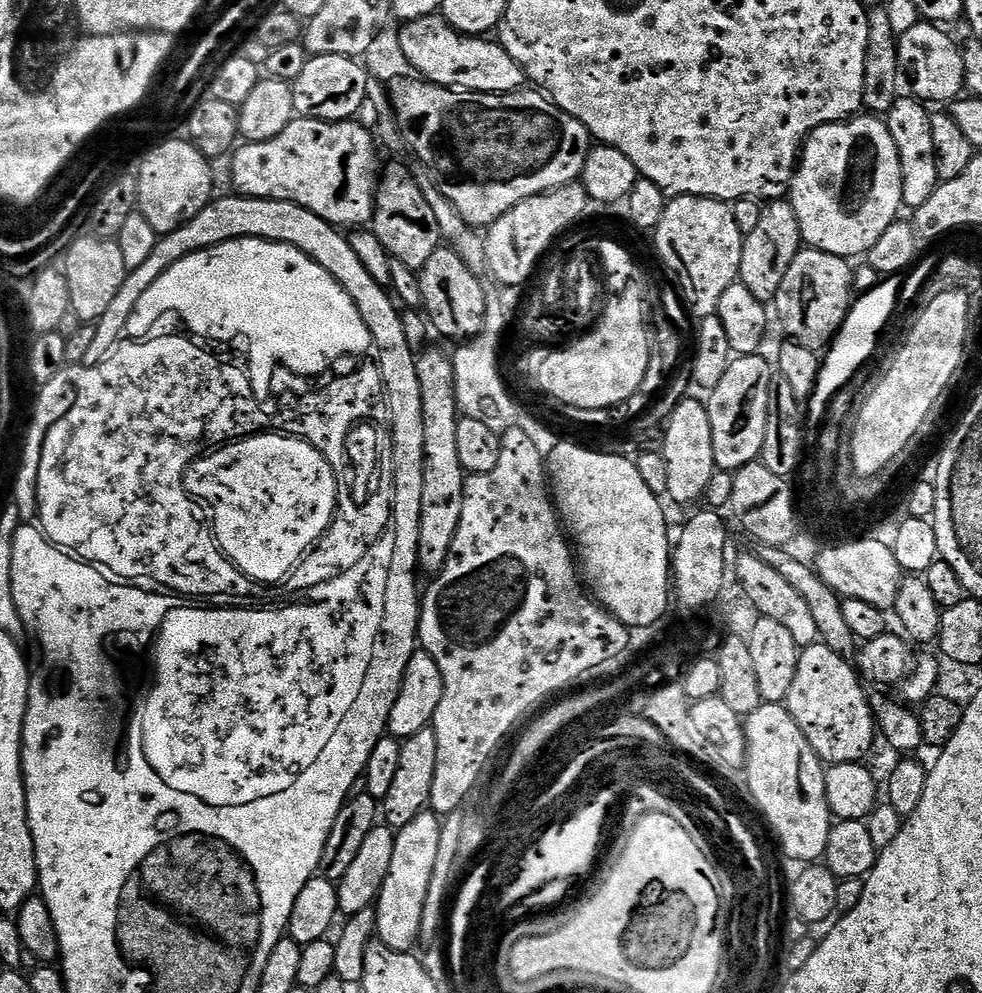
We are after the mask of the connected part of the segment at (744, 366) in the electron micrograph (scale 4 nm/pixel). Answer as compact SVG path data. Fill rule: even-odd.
M760 354L736 356L722 382L718 382L718 386L707 393L710 434L714 434L714 462L721 472L735 474L748 463L760 460L760 451L766 442L770 382L774 375L773 365L768 365L762 357Z

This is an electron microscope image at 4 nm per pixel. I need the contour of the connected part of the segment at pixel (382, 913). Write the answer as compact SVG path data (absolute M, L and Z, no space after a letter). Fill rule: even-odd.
M425 810L414 818L414 822L406 822L396 832L394 855L390 862L390 874L386 874L386 882L382 882L382 890L374 905L374 932L378 939L390 946L390 950L412 952L415 949L416 939L421 939L422 918L426 906L426 894L430 894L430 878L434 875L434 864L437 861L441 817L431 810Z

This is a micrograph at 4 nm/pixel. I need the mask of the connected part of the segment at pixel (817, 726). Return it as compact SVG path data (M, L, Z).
M814 643L801 651L786 707L825 765L863 761L872 748L872 739L877 739L877 722L857 669L824 643Z

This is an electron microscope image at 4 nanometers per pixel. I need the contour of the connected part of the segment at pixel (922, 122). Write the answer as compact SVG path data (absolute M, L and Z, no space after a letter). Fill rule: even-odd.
M904 94L886 113L890 138L894 138L894 146L898 146L898 162L902 170L903 207L908 210L914 210L925 204L942 183L938 178L938 162L934 154L934 133L930 131L933 113L927 112L924 108L927 107L921 101Z

